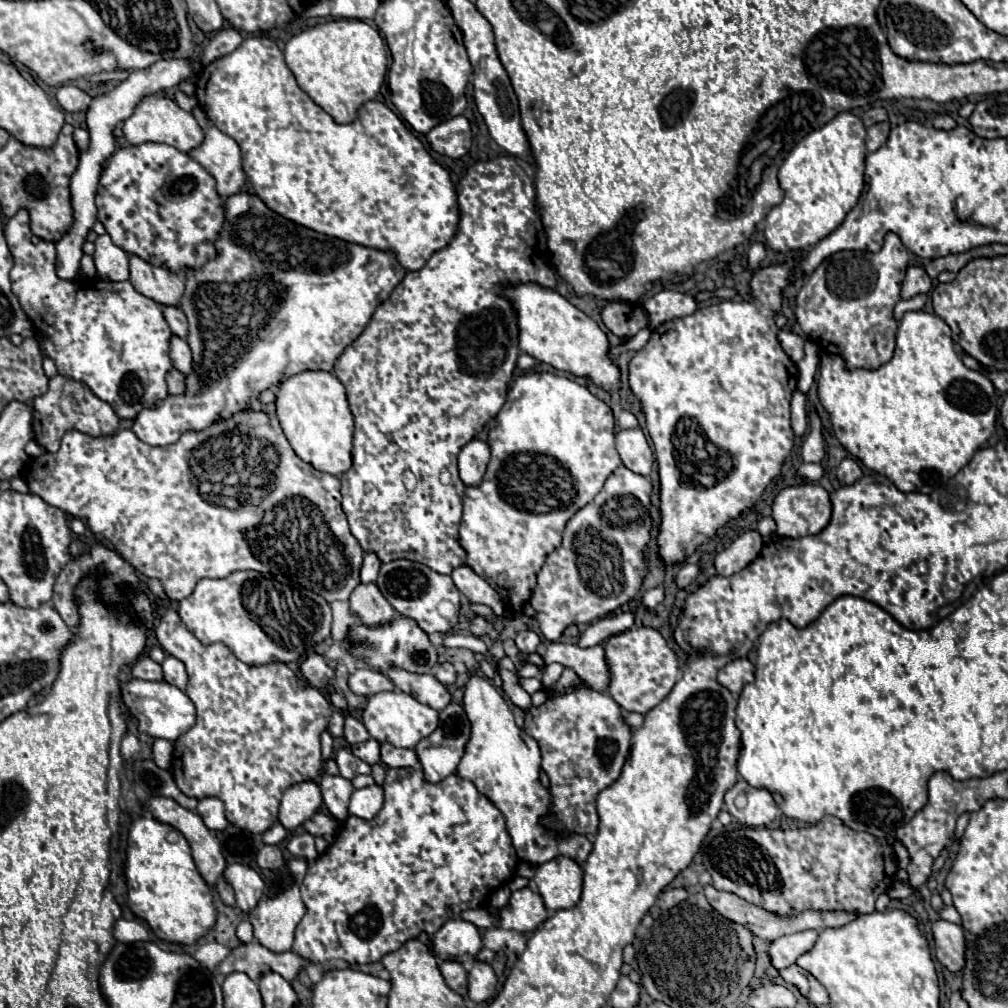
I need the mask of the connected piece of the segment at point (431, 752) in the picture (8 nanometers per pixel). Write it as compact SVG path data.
M449 704L445 710L439 712L437 730L431 736L423 738L415 746L419 764L421 764L421 770L423 770L423 778L427 782L441 782L443 778L453 774L457 764L459 764L459 760L461 760L461 756L463 756L467 740L469 740L469 720L465 716L465 710L463 710L461 704Z

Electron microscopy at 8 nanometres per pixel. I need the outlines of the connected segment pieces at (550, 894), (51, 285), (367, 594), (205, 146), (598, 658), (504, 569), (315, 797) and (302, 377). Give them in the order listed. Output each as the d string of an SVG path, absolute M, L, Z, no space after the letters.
M557 856L535 868L533 882L547 908L573 908L581 898L583 870L579 864L575 864L575 860Z
M21 210L17 216L13 216L7 226L5 226L5 238L7 238L7 244L9 244L9 250L13 254L13 268L11 268L11 288L13 292L19 296L19 302L25 310L25 314L29 316L29 320L33 322L33 328L35 328L35 336L37 336L37 342L39 342L39 348L41 348L41 356L43 358L51 358L55 364L57 364L57 370L61 376L67 376L67 378L73 378L77 382L83 382L85 386L89 386L89 390L103 402L107 402L115 414L121 418L121 420L135 420L135 416L143 410L143 408L155 408L155 402L157 400L163 400L163 396L167 396L167 372L173 368L171 366L171 358L169 358L169 342L171 342L171 330L167 328L167 322L163 320L163 312L159 308L157 302L153 302L151 298L145 298L143 294L139 294L129 282L111 282L111 280L75 280L75 282L67 282L67 280L61 280L55 272L55 244L53 242L39 242L39 244L33 244L31 242L31 232L29 232L29 216L25 210Z
M359 584L349 596L349 606L353 616L371 628L389 624L397 616L385 596L379 592L377 584Z
M193 108L193 114L205 132L205 140L199 148L191 150L189 156L217 180L217 192L223 198L239 194L247 182L239 144L215 128L201 108Z
M553 642L547 646L547 654L545 654L545 664L551 664L551 646L561 646L557 652L557 662L571 668L585 686L597 690L597 692L605 692L609 688L609 680L611 680L611 672L607 668L607 660L605 660L605 648L593 646L593 648L579 648L575 644L563 644L563 642Z
M527 372L525 376L515 378L503 408L495 416L495 424L491 426L491 430L487 434L487 444L491 448L491 460L487 464L487 472L483 476L483 482L479 486L469 486L465 490L465 496L463 496L463 518L461 518L461 528L459 528L459 532L461 532L459 542L461 542L461 546L467 552L467 566L471 566L483 580L487 580L499 592L499 596L503 598L505 606L511 612L519 614L521 612L521 604L525 604L529 600L531 590L535 586L537 572L541 570L541 566L543 566L545 558L549 556L549 552L553 552L561 544L561 534L563 534L563 528L565 528L567 520L577 510L581 510L585 504L589 504L599 494L599 490L603 488L605 480L615 472L615 468L619 468L623 464L619 454L617 454L617 450L615 450L613 436L615 436L615 420L613 420L611 408L603 400L595 398L585 386L577 384L575 380L569 380L565 376L555 376L553 372Z
M301 782L291 786L283 798L279 808L279 822L287 832L295 832L305 820L309 820L321 806L321 790L317 782Z
M307 370L299 372L283 384L277 384L275 406L281 428L293 446L295 454L319 472L333 476L343 474L351 466L351 440L353 440L353 414L347 404L345 388L333 372Z

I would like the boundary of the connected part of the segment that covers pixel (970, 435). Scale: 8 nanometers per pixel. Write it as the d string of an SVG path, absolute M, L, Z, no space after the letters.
M923 310L905 312L895 340L897 346L893 358L875 370L849 370L843 356L823 354L817 380L819 400L829 414L833 434L851 456L861 460L869 470L887 476L901 492L931 494L947 484L971 460L973 452L993 434L997 394L987 376L969 370L963 364L955 352L951 330L939 316Z

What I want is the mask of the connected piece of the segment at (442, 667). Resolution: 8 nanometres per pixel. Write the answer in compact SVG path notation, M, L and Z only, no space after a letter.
M443 662L443 664L437 664L435 670L433 670L435 678L441 682L441 684L455 684L455 668L449 664L449 662Z

